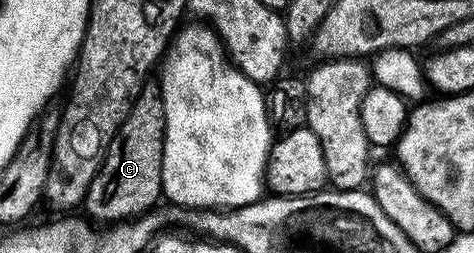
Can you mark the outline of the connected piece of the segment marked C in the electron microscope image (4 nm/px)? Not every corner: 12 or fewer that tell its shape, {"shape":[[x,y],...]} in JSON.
{"shape":[[149,81],[82,211],[123,223],[161,202],[166,109]]}

